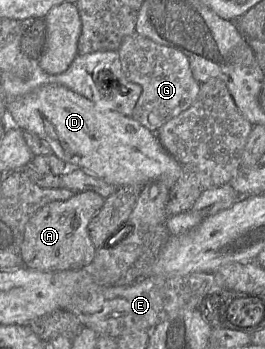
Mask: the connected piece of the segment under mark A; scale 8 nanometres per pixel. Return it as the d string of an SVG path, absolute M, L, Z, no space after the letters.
M83 191L74 193L68 200L43 206L26 224L22 248L24 266L41 271L88 269L97 251L88 227L105 199L99 193Z

